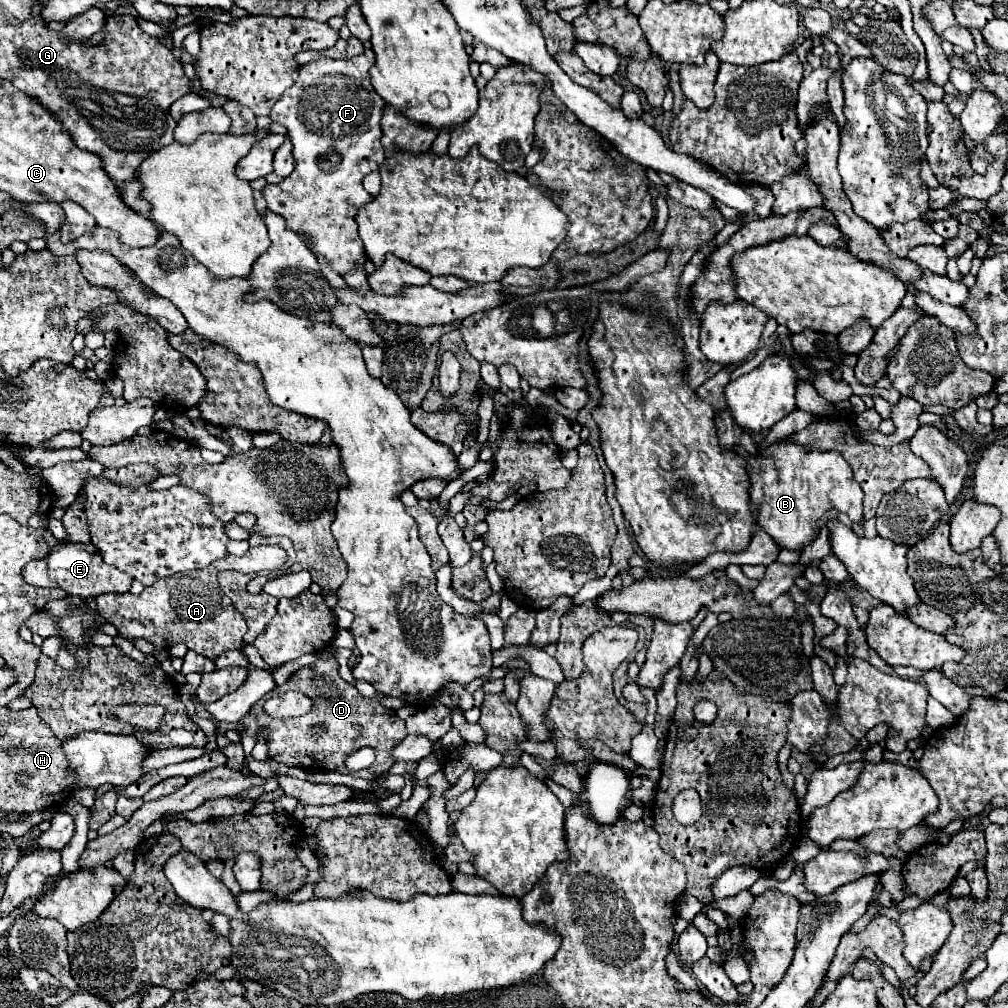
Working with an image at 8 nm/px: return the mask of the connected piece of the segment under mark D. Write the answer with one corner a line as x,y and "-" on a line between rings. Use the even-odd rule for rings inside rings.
317,660
315,664
309,664
309,666
301,668
299,672
295,672
295,674
289,678
287,684
277,686
273,692
269,692
259,700
257,706
253,706
253,710
251,710
251,714
255,714
257,720
259,720
259,730
257,730
257,734
259,734
261,730
267,730
267,732
269,732
269,734
267,734
267,738
269,738
269,758
275,760
275,762
283,762
283,764
287,764
287,766
301,766
301,768
305,768
305,770
335,770
335,772
341,772
341,774
351,774
351,776
355,776
355,778
375,780
375,778
379,778
379,776
385,776
385,774
389,772
389,768
393,766
395,760
393,760
393,756
391,756
391,750
393,750
397,744
401,744
401,740
407,736
405,722
403,722
399,716
395,716
393,710
383,708
377,700
371,700
371,698
361,696
357,688
353,688
353,686
349,686
345,680
341,680
341,676
339,676
337,670
339,670
339,664
337,664
335,660
-
283,690
299,690
299,692
303,692
303,694
309,694
313,700
317,700
317,710
313,710
313,712
305,714
305,716
299,716
299,718
289,718
289,720
269,718
262,710
263,703
272,697
279,696
-
313,726
323,726
323,728
325,728
325,734
319,736
319,738
311,738
309,730
311,730
-
365,746
369,746
369,748
373,748
373,750
377,752
377,758
375,758
373,766
369,766
367,770
359,770
359,772
349,770
349,768
345,766
345,758
347,758
351,752
355,752
355,750
359,750
359,748
365,748

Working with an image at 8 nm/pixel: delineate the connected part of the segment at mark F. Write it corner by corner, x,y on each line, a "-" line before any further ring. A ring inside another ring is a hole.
365,50
353,60
329,60
321,58
317,62
309,62
299,68
299,76
289,90
275,102
269,118
287,128
289,140
293,142
295,170
283,178
279,184
267,184
263,188
263,196
271,212
281,214
287,220
287,226
295,230
301,238
311,236
315,242
315,250
323,254
335,272
345,274
357,262
365,262
365,252
361,246
361,238
357,234
355,214
361,206
373,200
371,194
363,188
361,180
365,174
377,170
377,166
385,160
385,150
381,146
381,114
385,108
385,100
373,90
369,68
375,62
375,54

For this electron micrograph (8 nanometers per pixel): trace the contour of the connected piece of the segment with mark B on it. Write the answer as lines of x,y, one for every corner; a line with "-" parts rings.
783,438
761,448
757,456
749,456
747,468
751,478
751,502
759,506
757,524
765,528
781,548
801,550
811,544
817,538
817,520
831,508
847,514
853,522
863,518
863,490
853,480
851,466
835,450
811,450

